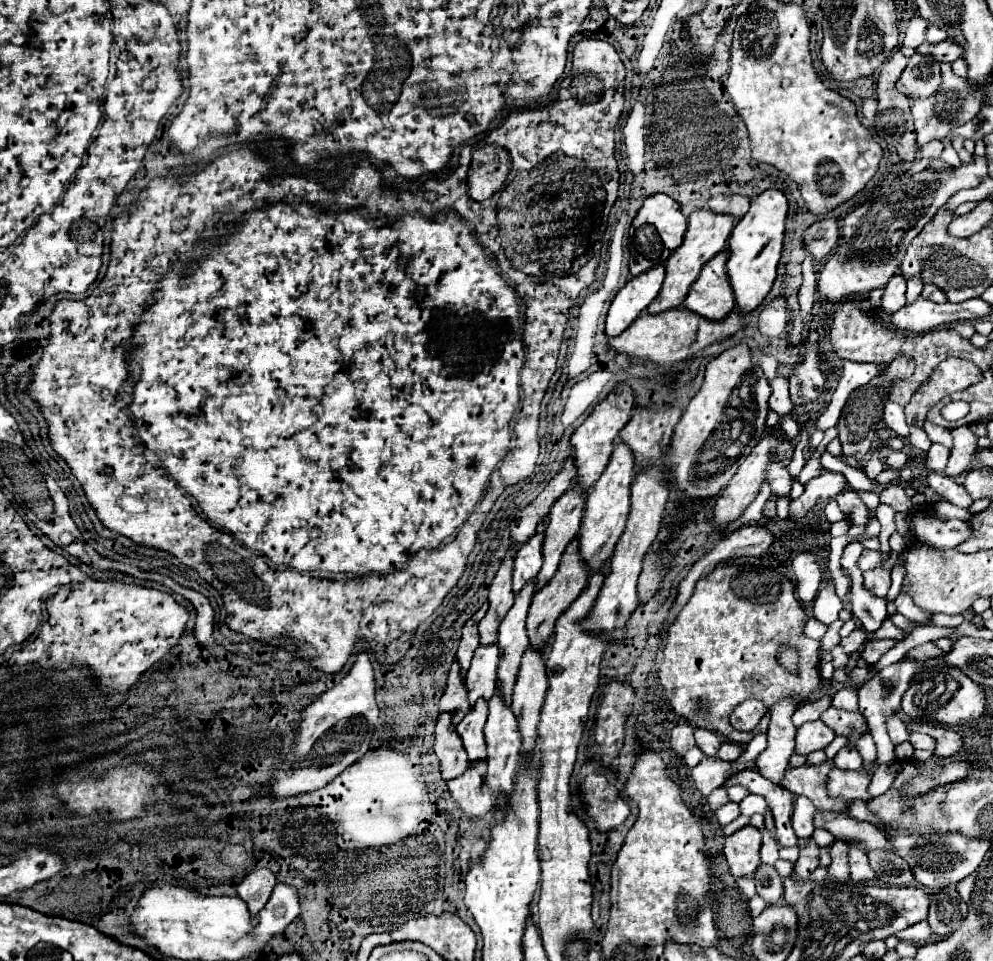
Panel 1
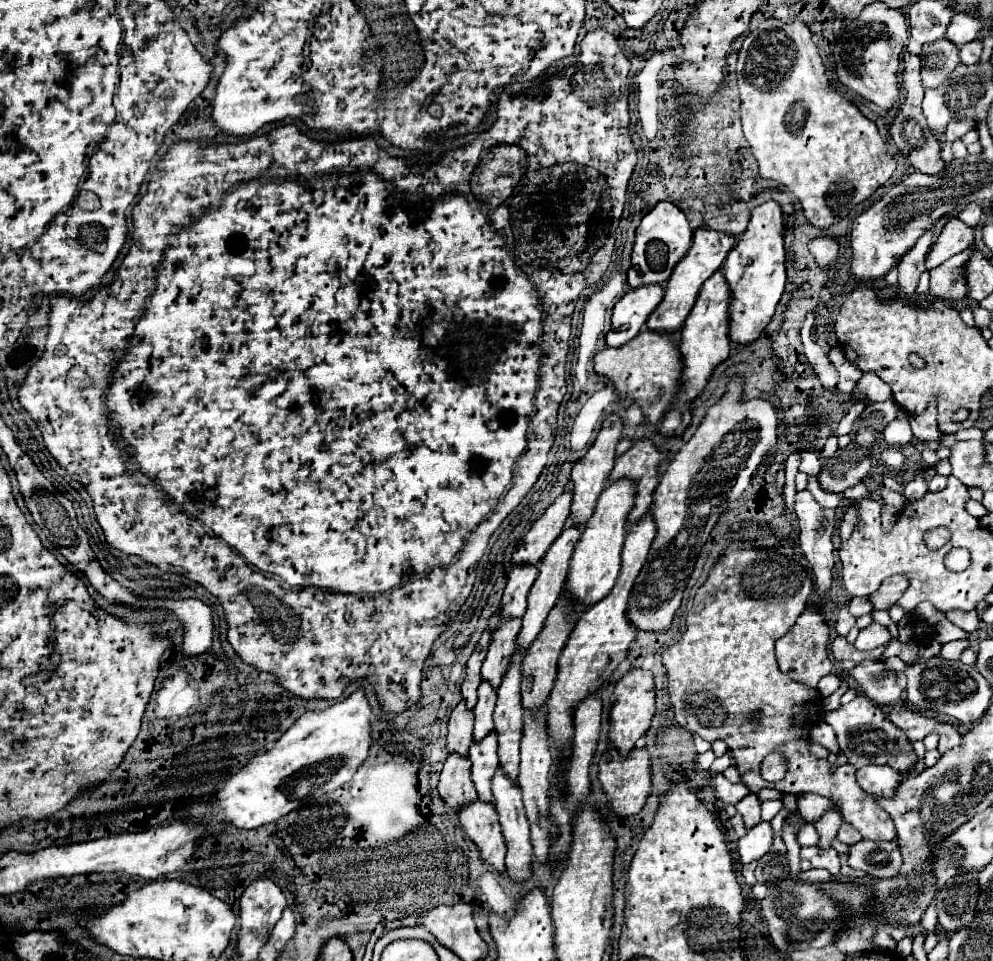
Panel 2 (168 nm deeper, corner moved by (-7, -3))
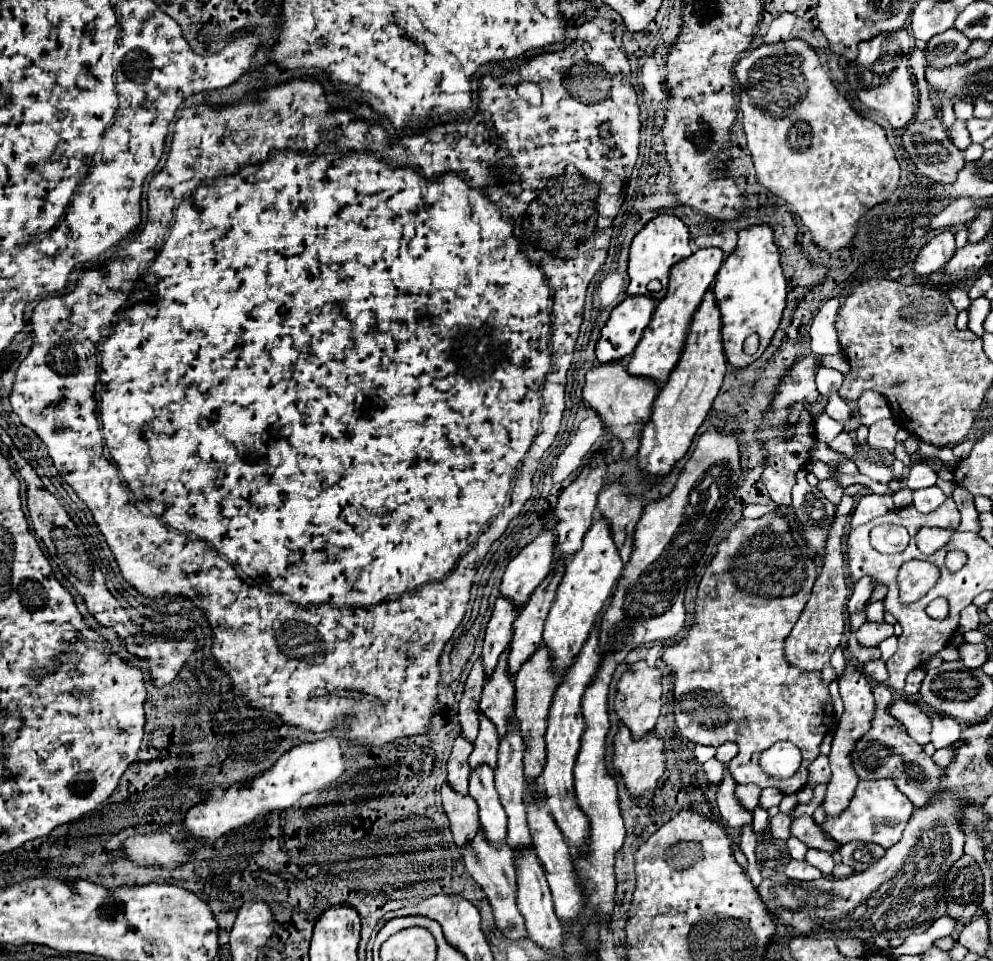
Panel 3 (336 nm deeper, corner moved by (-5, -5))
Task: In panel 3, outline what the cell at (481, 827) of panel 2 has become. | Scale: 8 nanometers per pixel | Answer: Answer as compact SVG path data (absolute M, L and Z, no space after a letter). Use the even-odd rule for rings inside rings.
M479 832L477 838L473 838L467 846L463 846L463 858L465 858L467 872L485 892L485 896L493 908L497 930L503 932L503 936L507 936L509 940L527 938L523 916L519 914L519 908L515 906L515 866L513 866L511 848L507 848L507 844L503 844L501 848L495 848L491 842L485 840L483 832Z

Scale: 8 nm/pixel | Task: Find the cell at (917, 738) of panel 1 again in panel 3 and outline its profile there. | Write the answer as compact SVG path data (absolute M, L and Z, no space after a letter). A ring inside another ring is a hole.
M935 714L931 718L931 724L933 724L931 742L933 742L935 748L947 748L947 746L953 746L961 740L961 730L963 728L955 718Z

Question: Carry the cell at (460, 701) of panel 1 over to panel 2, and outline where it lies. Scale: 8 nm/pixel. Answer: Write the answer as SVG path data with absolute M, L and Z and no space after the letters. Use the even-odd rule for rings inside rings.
M461 700L453 708L447 722L447 750L467 756L471 740L473 740L473 710L469 710Z

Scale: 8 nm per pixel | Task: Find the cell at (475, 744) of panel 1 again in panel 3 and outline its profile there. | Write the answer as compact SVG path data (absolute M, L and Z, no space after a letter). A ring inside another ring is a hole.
M479 766L471 772L469 796L479 806L479 826L483 836L491 844L501 846L507 836L507 814L499 802L499 794L493 782L493 770L489 766Z

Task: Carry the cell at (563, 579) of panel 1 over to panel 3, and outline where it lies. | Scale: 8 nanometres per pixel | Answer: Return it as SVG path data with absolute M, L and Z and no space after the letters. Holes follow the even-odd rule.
M541 646L515 674L515 716L521 728L521 738L525 742L525 778L529 786L535 786L535 780L543 772L545 766L545 730L547 730L547 714L557 690L557 676L551 674L551 658L549 650Z

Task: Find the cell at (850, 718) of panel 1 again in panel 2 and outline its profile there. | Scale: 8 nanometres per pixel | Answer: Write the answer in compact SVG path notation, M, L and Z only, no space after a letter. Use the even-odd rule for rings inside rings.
M859 694L853 702L843 704L833 712L827 712L825 722L829 726L833 726L833 730L837 734L837 740L839 740L841 752L847 756L849 764L855 766L855 768L863 768L863 766L869 766L869 764L887 764L893 770L905 772L919 760L913 754L911 742L907 740L905 732L899 730L885 716L885 712L875 702L865 698L863 694Z

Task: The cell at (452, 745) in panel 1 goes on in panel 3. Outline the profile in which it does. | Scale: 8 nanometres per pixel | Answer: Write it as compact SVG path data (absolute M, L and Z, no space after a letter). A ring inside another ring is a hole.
M447 784L441 788L443 808L451 820L451 832L457 846L465 846L475 838L479 830L479 816L477 806L471 800L471 796L461 796L455 790L451 790Z

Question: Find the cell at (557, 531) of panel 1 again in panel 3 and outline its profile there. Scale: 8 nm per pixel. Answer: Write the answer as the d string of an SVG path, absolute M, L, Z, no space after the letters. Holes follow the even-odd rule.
M557 562L553 574L547 576L531 594L527 606L513 622L513 640L509 644L509 658L507 658L507 672L513 676L519 668L535 654L535 650L543 644L543 622L547 618L547 610L555 600L555 590L561 582L565 562Z

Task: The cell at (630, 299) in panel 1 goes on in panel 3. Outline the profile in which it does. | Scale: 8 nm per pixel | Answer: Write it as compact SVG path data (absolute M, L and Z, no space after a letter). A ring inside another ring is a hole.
M627 296L617 308L613 308L611 318L607 320L607 324L601 330L601 338L597 340L595 352L597 352L599 364L611 364L611 362L623 360L625 356L631 356L637 342L641 340L643 330L651 322L653 310L655 310L655 302L651 298L647 298L647 296Z

